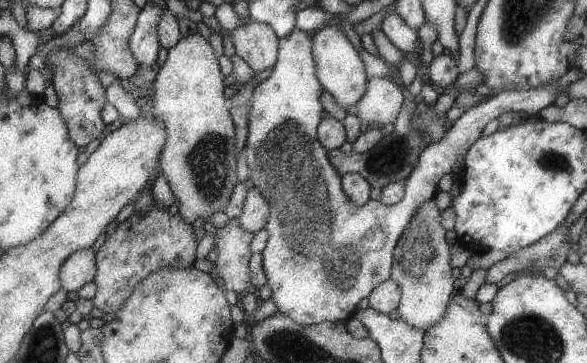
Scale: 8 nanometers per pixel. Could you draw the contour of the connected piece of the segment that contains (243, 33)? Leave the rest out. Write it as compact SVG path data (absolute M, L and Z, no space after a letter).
M217 17L204 18L203 22L212 31L227 35L234 44L236 54L241 57L255 73L273 68L275 51L277 51L277 36L274 29L267 23L242 24L233 31L221 30Z

